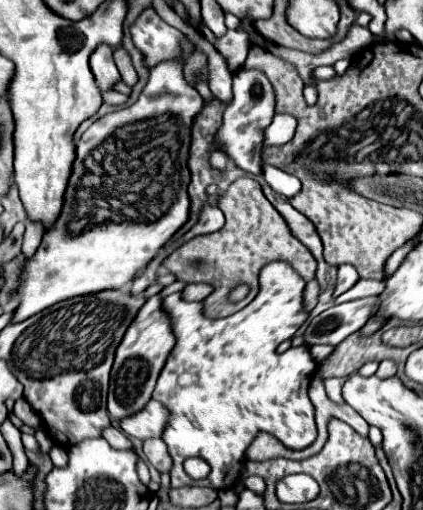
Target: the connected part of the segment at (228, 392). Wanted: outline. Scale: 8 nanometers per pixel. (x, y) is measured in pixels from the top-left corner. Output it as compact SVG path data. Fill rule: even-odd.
M273 261L265 265L261 271L257 297L241 311L223 319L207 319L203 315L203 303L189 303L181 297L181 293L173 293L165 297L163 307L173 317L173 333L177 337L177 345L159 375L157 387L153 391L153 399L159 399L171 411L171 419L163 431L163 441L167 443L173 457L171 487L199 485L217 491L233 489L241 477L245 451L259 433L273 435L289 449L305 449L315 441L317 427L313 419L313 405L307 397L309 381L315 371L315 361L307 347L291 347L283 353L277 352L279 343L291 339L309 317L309 313L303 309L305 285L307 285L305 279L289 263ZM183 371L197 375L197 383L193 383L191 387L181 387L177 383L177 377ZM187 457L205 459L211 467L211 473L199 481L191 479L183 471L183 461Z

